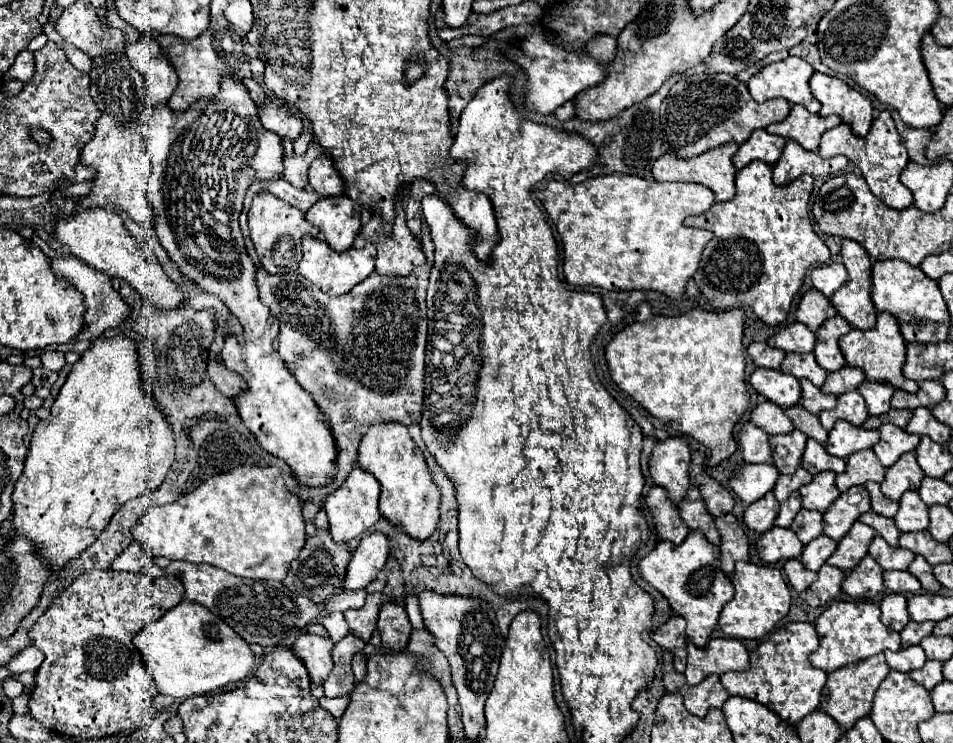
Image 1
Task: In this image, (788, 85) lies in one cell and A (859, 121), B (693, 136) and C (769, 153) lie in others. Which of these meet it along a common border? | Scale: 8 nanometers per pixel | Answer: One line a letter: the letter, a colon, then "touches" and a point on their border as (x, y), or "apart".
A: touches (813, 94)
B: touches (767, 100)
C: apart

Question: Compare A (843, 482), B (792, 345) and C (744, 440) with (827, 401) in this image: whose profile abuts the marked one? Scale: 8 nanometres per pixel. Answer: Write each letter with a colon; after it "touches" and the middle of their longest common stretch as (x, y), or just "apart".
A: apart
B: apart
C: apart

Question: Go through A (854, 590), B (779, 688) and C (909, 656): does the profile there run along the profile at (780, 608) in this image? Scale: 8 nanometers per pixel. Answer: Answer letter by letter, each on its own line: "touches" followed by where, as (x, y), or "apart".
A: apart
B: touches (768, 633)
C: apart

